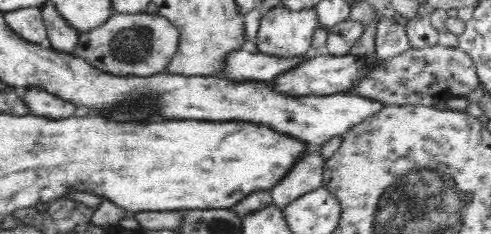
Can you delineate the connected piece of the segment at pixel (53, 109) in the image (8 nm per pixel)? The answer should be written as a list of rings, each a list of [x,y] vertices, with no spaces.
[[[29,88],[23,89],[21,94],[30,114],[49,118],[66,118],[73,117],[77,111],[75,104],[67,102],[46,90]]]

